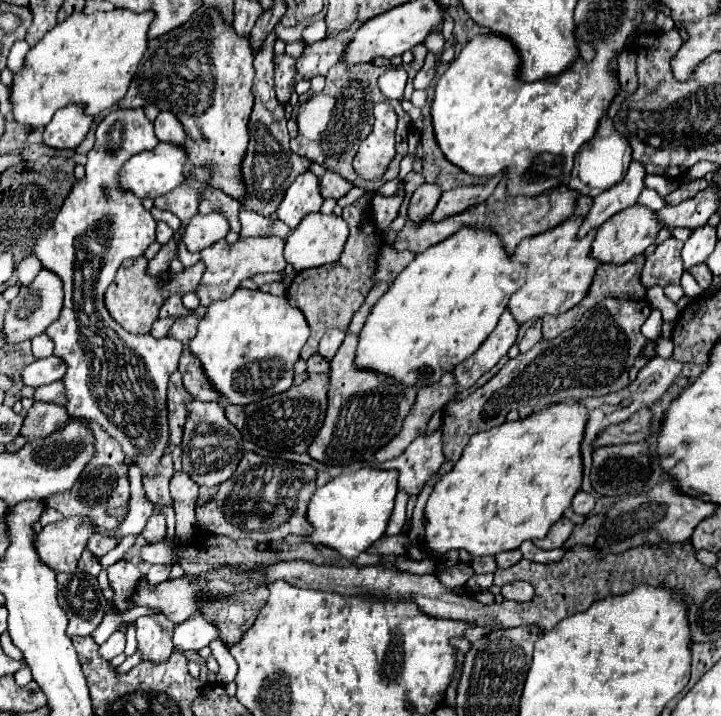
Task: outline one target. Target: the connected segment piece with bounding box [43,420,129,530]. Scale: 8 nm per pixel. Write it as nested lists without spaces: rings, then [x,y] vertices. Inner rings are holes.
[[[85,420],[85,424],[91,428],[93,438],[95,438],[93,440],[93,446],[95,446],[93,458],[87,462],[85,470],[81,472],[79,480],[75,482],[75,486],[71,490],[53,494],[53,496],[45,498],[43,504],[59,510],[63,516],[87,516],[93,524],[115,530],[121,522],[117,518],[109,516],[107,510],[117,508],[117,506],[125,504],[125,500],[129,500],[129,480],[127,480],[125,454],[123,454],[121,446],[117,444],[117,440],[113,440],[97,422]]]

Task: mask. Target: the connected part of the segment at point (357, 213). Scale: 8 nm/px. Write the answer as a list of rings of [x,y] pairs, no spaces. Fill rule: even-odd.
[[[365,192],[365,196],[359,198],[355,204],[343,208],[343,218],[351,226],[351,234],[341,254],[341,260],[337,260],[337,264],[327,264],[325,268],[311,268],[311,270],[299,272],[287,290],[289,304],[297,306],[303,312],[311,328],[311,336],[301,350],[301,360],[307,360],[317,352],[317,344],[329,328],[339,328],[343,332],[347,330],[353,314],[363,306],[365,296],[375,284],[373,274],[377,272],[377,256],[383,246],[383,234],[381,230],[377,232],[375,220],[369,212],[371,200],[373,200],[373,194]]]

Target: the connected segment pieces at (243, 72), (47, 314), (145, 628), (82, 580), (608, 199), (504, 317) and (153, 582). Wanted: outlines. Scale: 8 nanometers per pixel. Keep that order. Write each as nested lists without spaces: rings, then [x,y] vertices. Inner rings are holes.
[[[203,6],[193,14],[193,20],[189,20],[189,24],[175,28],[173,32],[165,34],[163,38],[149,40],[143,62],[147,62],[147,68],[151,62],[151,70],[145,70],[143,74],[133,76],[125,98],[121,98],[117,102],[117,106],[119,108],[143,108],[143,106],[155,104],[161,110],[173,112],[185,126],[185,134],[187,134],[185,148],[187,148],[189,162],[193,166],[207,168],[211,172],[209,184],[213,188],[221,190],[223,194],[231,196],[233,200],[241,200],[245,196],[241,162],[245,158],[247,144],[249,144],[247,122],[249,122],[249,114],[253,108],[253,92],[251,92],[253,52],[251,52],[249,38],[237,36],[233,32],[233,28],[225,26],[221,14],[215,8]]]
[[[39,272],[31,286],[23,286],[19,296],[11,302],[11,308],[5,314],[3,320],[3,336],[7,344],[19,344],[23,340],[29,340],[41,332],[59,316],[63,304],[63,284],[59,276],[53,276],[53,272]]]
[[[165,614],[157,616],[143,616],[137,618],[137,642],[139,642],[139,652],[141,660],[149,662],[167,662],[173,646],[171,646],[171,636],[173,636],[173,622]]]
[[[61,572],[57,574],[59,604],[69,616],[67,636],[89,636],[107,612],[107,600],[97,584],[97,578],[87,572]]]
[[[633,162],[629,166],[629,172],[625,174],[625,178],[621,182],[617,182],[613,188],[601,192],[599,196],[593,198],[591,210],[589,214],[583,218],[583,224],[577,232],[579,238],[583,238],[589,230],[599,228],[603,222],[607,222],[613,214],[633,206],[641,194],[643,186],[643,178],[645,178],[645,168],[641,168],[641,164]]]
[[[503,312],[497,322],[497,328],[489,334],[485,344],[481,344],[481,348],[469,360],[465,360],[453,370],[457,382],[457,394],[461,394],[459,388],[461,390],[471,388],[485,372],[489,372],[509,352],[509,348],[517,340],[517,332],[519,326],[513,320],[513,316],[509,312]]]
[[[155,564],[155,566],[151,566],[149,572],[145,574],[145,580],[147,580],[149,586],[157,586],[159,582],[167,580],[169,572],[171,572],[171,566],[169,566],[169,564],[165,564],[165,566],[163,566],[163,564]]]

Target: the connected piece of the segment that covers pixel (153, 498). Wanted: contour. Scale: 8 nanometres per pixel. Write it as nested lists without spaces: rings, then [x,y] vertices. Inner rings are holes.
[[[159,472],[157,476],[143,476],[143,490],[149,502],[173,506],[173,498],[169,494],[169,480],[173,472]]]

